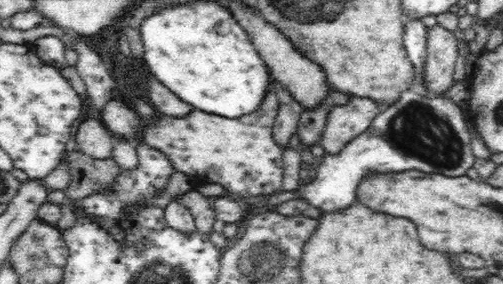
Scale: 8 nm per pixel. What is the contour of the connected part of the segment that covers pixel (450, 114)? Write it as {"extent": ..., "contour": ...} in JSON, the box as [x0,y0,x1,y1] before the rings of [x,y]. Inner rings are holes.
{"extent":[301,89,476,213],"contour":[[[407,89],[401,93],[390,107],[382,109],[371,126],[335,155],[327,154],[322,159],[316,179],[301,189],[301,198],[309,201],[324,213],[345,210],[357,201],[356,193],[361,179],[370,174],[396,174],[401,172],[424,172],[446,177],[466,176],[476,165],[476,157],[471,148],[471,139],[466,126],[465,110],[461,109],[452,95],[437,98],[419,95]]]}

